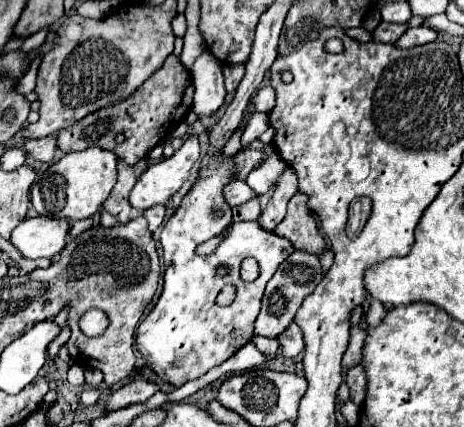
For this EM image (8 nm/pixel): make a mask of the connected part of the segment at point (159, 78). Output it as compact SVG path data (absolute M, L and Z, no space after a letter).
M170 54L162 68L158 68L132 96L96 110L96 114L92 112L76 124L60 130L58 148L62 152L76 152L90 146L100 146L104 150L112 150L118 158L124 158L130 166L134 166L138 160L146 158L154 146L162 144L174 132L176 124L192 108L192 94L194 90L188 68L180 62L178 56Z

